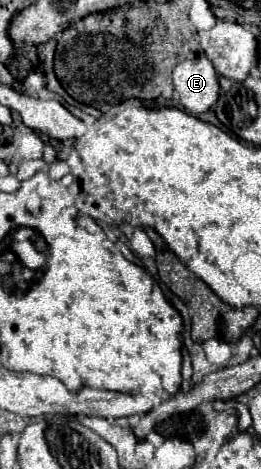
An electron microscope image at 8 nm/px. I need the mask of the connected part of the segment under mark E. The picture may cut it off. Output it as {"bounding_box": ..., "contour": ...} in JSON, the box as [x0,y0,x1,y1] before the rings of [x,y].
{"bounding_box":[173,54,219,114],"contour":[[[203,54],[177,64],[173,70],[173,84],[179,102],[193,114],[211,108],[219,96],[217,72]]]}

